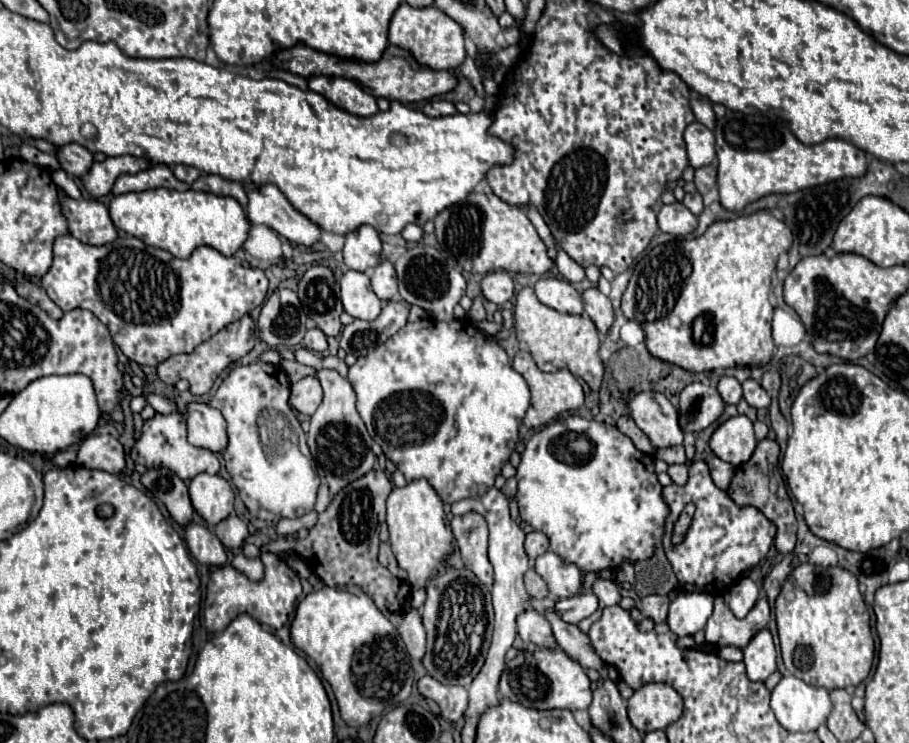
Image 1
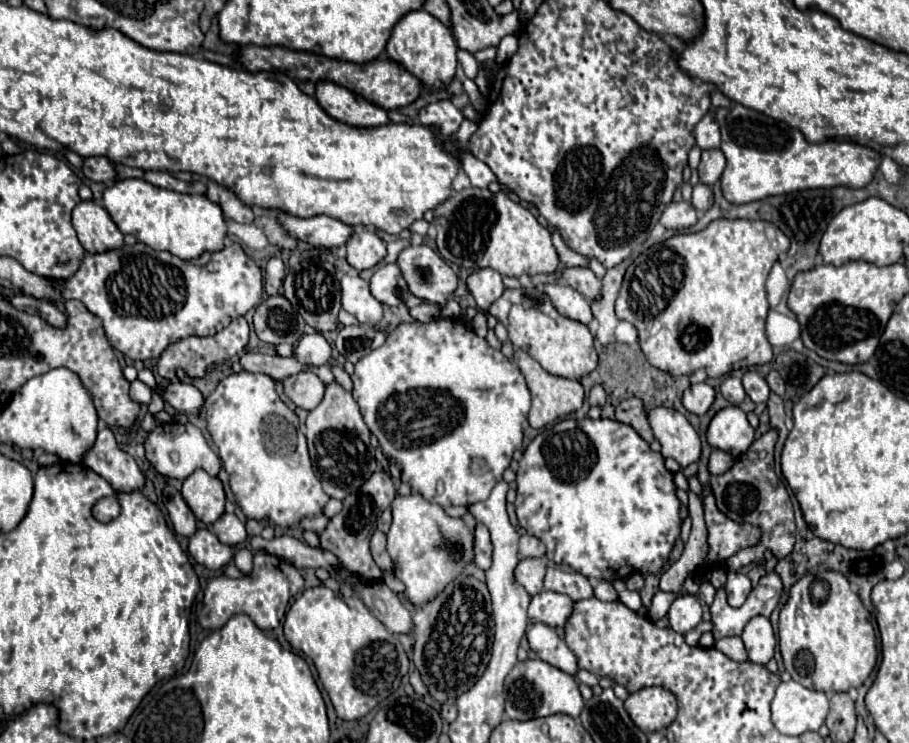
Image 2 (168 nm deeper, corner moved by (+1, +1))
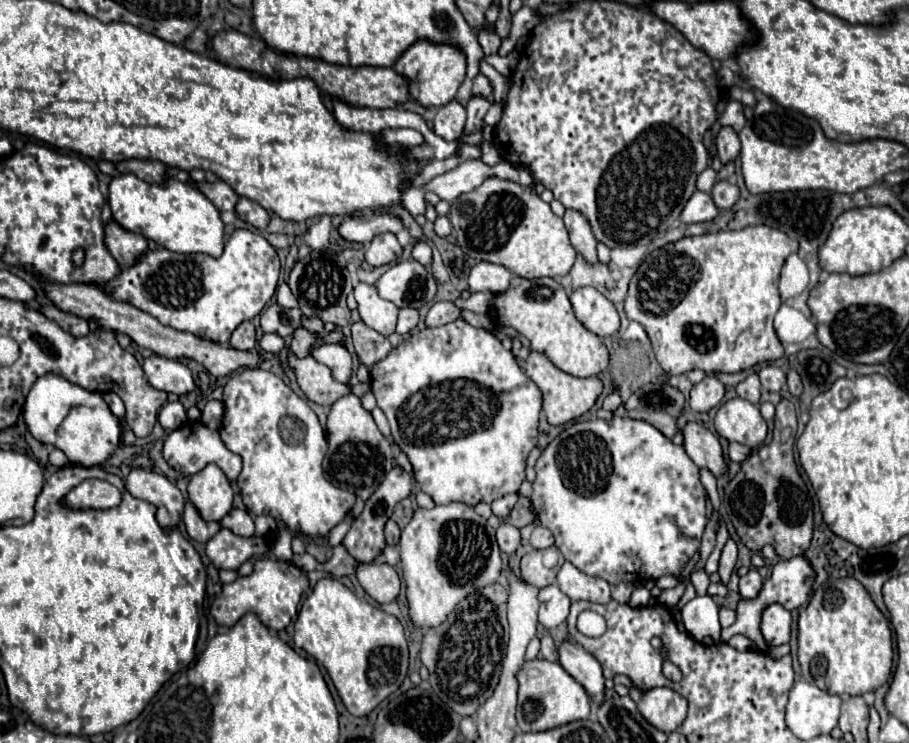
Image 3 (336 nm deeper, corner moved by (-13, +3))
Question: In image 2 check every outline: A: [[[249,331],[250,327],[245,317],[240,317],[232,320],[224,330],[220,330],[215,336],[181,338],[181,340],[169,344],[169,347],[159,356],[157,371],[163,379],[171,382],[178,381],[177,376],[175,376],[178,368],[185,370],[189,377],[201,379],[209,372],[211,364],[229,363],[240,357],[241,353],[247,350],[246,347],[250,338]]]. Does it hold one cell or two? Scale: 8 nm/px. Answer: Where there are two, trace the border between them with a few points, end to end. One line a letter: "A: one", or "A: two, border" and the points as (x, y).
A: one

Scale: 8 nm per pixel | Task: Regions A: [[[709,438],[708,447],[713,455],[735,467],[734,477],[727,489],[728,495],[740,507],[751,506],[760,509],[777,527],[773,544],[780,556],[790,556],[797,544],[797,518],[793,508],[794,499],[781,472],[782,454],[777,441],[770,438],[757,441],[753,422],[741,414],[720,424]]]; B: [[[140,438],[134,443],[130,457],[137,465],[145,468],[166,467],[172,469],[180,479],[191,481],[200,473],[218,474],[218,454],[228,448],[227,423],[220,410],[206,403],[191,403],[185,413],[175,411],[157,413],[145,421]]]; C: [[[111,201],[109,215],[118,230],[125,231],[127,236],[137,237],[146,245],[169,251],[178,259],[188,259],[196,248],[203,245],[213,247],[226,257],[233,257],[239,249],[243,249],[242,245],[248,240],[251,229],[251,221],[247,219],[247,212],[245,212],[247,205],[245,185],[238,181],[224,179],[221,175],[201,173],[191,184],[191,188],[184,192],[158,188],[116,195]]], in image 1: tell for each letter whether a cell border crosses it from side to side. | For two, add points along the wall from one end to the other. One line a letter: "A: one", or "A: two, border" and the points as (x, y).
A: two, border (757, 441), (753, 453), (735, 468)
B: two, border (186, 413), (186, 439), (196, 446), (206, 448), (217, 454)
C: two, border (190, 188), (233, 196), (244, 208)

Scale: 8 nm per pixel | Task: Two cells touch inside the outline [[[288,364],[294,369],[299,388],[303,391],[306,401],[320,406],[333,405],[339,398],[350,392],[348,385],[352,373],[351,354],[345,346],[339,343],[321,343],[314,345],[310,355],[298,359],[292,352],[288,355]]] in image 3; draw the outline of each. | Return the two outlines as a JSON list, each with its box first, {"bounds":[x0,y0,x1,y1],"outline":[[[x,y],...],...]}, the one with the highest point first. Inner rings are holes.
[{"bounds":[310,343,352,384],"outline":[[[321,343],[314,345],[310,352],[313,359],[331,369],[333,378],[342,384],[348,384],[352,373],[351,354],[345,346],[339,343]]]},{"bounds":[288,352,350,407],"outline":[[[290,352],[288,364],[294,369],[299,388],[310,404],[331,407],[350,392],[349,385],[335,380],[331,369],[314,360],[313,355],[298,359]]]}]

